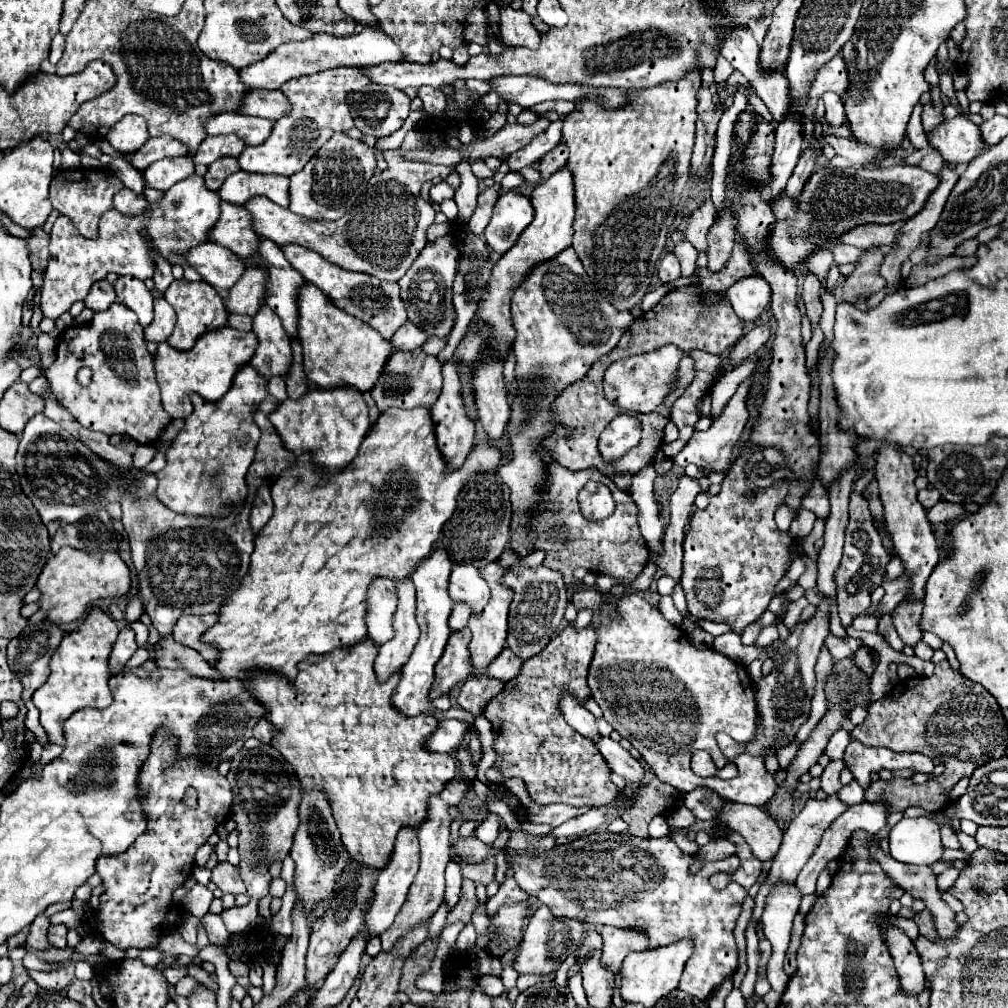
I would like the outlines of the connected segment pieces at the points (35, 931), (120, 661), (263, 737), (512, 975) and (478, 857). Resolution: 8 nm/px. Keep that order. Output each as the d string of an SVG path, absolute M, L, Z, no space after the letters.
M41 913L41 917L37 917L37 921L33 921L29 933L27 933L27 945L35 951L45 951L49 949L49 941L47 941L47 929L49 929L49 917Z
M125 627L121 629L119 637L117 637L117 643L111 651L111 659L109 659L109 667L113 673L125 669L125 663L131 659L131 655L137 651L137 643L135 643L135 633Z
M261 719L261 721L257 723L257 727L253 729L253 737L259 739L261 743L271 743L273 733L275 733L275 727L273 727L267 719Z
M520 944L515 947L515 951L509 951L503 959L501 959L501 963L503 963L503 975L501 975L501 981L503 981L503 985L505 985L505 991L511 991L513 987L515 987L515 981L517 981L517 971L513 969L513 957L515 957L515 953L519 951Z
M467 837L457 841L457 853L459 857L473 857L475 863L483 863L487 859L487 853L491 851L491 845L485 845L477 837Z

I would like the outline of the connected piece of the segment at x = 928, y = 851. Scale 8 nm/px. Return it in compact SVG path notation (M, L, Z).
M903 817L889 831L889 853L901 863L933 865L943 855L939 825L931 817Z

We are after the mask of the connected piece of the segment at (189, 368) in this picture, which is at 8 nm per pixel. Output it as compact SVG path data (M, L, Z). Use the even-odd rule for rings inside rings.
M221 327L217 331L209 331L201 335L193 349L189 351L177 351L167 343L159 345L159 351L155 355L155 371L157 381L161 387L161 401L163 409L173 417L189 417L193 411L191 393L201 395L205 401L217 401L223 397L223 393L229 391L235 373L251 361L253 353L257 349L257 335L253 331L243 333L233 327Z

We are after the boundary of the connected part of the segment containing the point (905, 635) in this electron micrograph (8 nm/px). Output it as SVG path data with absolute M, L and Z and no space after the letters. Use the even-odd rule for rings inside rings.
M903 601L891 613L893 625L901 641L907 645L917 645L917 641L921 641L921 629L919 629L921 611L923 611L923 601Z

